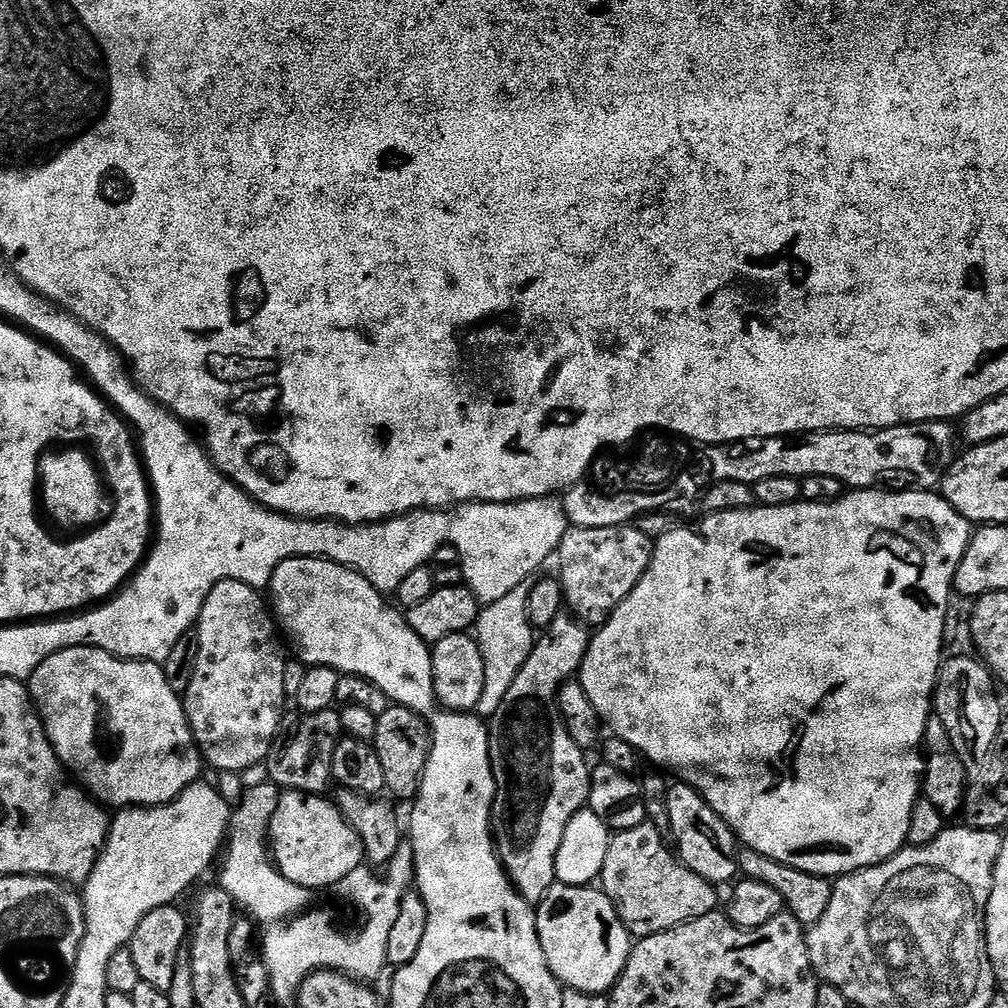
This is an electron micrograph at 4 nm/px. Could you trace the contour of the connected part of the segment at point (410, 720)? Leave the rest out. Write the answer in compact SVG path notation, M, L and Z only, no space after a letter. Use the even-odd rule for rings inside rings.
M389 706L386 714L376 718L374 747L378 759L382 761L385 789L389 793L392 791L400 800L415 801L420 793L420 783L428 765L428 756L432 753L429 721L408 708Z

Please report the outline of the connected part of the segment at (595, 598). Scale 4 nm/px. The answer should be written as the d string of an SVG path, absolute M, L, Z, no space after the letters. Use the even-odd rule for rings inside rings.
M632 524L601 528L569 527L558 553L558 579L567 611L585 626L605 624L646 574L652 561L653 547L653 537L639 532Z

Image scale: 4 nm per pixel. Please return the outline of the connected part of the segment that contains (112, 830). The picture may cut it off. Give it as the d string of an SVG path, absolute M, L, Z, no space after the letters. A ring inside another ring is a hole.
M197 782L188 785L175 800L167 804L155 806L133 806L117 811L108 830L108 842L101 852L98 862L88 883L83 885L84 902L84 937L80 947L80 960L92 964L95 960L101 969L110 966L110 958L118 954L120 948L127 948L134 938L134 930L138 930L138 922L150 914L150 910L158 910L167 904L175 905L176 900L208 867L212 859L220 852L220 843L228 832L228 823L232 820L232 829L228 832L228 853L224 856L224 869L220 872L219 887L230 893L233 901L240 904L258 929L258 943L266 962L266 970L272 979L272 995L277 1005L284 1006L299 997L305 980L309 976L322 972L340 972L361 982L376 982L389 967L386 958L386 946L390 939L390 930L398 919L398 906L402 898L413 887L416 878L416 863L411 843L401 843L398 854L394 854L391 863L386 866L388 880L376 877L377 869L372 866L361 866L346 874L342 891L360 907L364 915L364 925L357 932L343 932L332 921L328 912L319 912L312 908L313 893L307 888L290 882L282 875L280 869L270 859L270 837L268 827L274 818L274 810L278 810L281 789L271 782L256 784L244 792L240 805L233 814L220 792L212 784Z

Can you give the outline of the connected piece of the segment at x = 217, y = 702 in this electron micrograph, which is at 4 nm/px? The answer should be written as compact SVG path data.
M237 580L218 582L202 606L196 628L198 658L189 688L182 693L184 713L192 727L199 755L205 761L208 759L220 772L244 772L255 764L263 765L276 741L276 733L280 731L280 721L286 715L286 697L282 686L288 665L284 656L286 644L265 597L263 600L260 596L263 595L257 589Z

